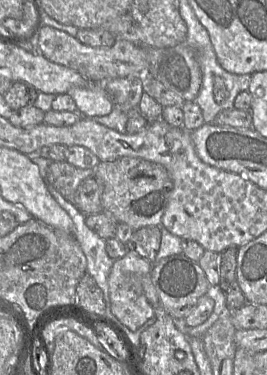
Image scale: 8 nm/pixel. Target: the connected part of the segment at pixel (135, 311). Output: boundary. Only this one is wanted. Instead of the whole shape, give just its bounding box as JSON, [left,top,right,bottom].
[109,251,155,331]

